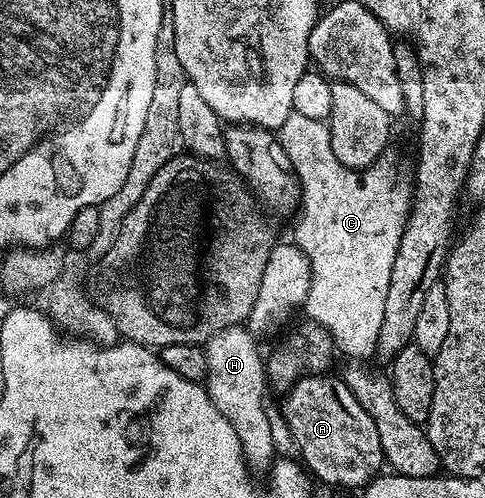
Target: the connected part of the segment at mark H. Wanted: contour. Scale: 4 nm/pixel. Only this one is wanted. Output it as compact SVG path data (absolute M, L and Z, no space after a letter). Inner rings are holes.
M234 326L219 330L210 340L205 341L207 374L203 387L215 410L227 418L231 430L241 443L241 453L245 455L246 465L250 469L268 469L274 463L273 424L269 421L269 412L265 409L265 388L267 373L263 352L257 349L258 337L245 326Z

